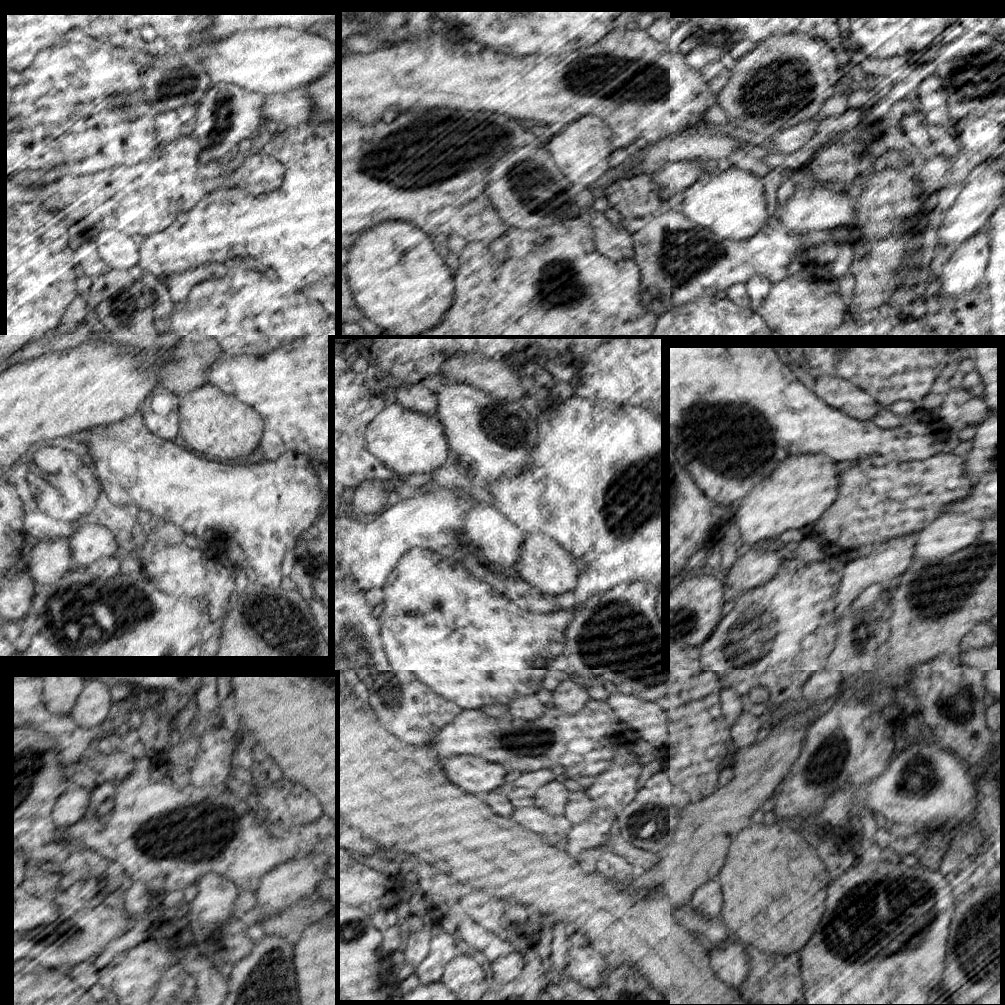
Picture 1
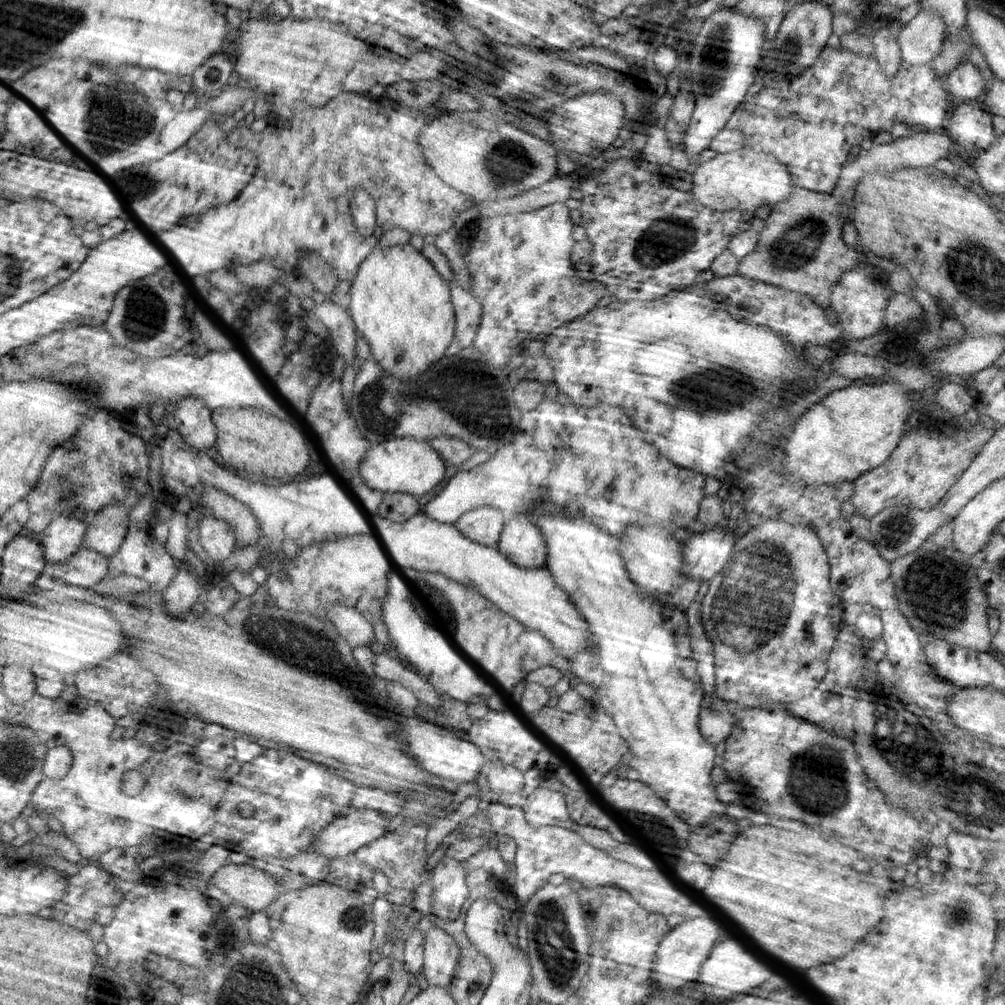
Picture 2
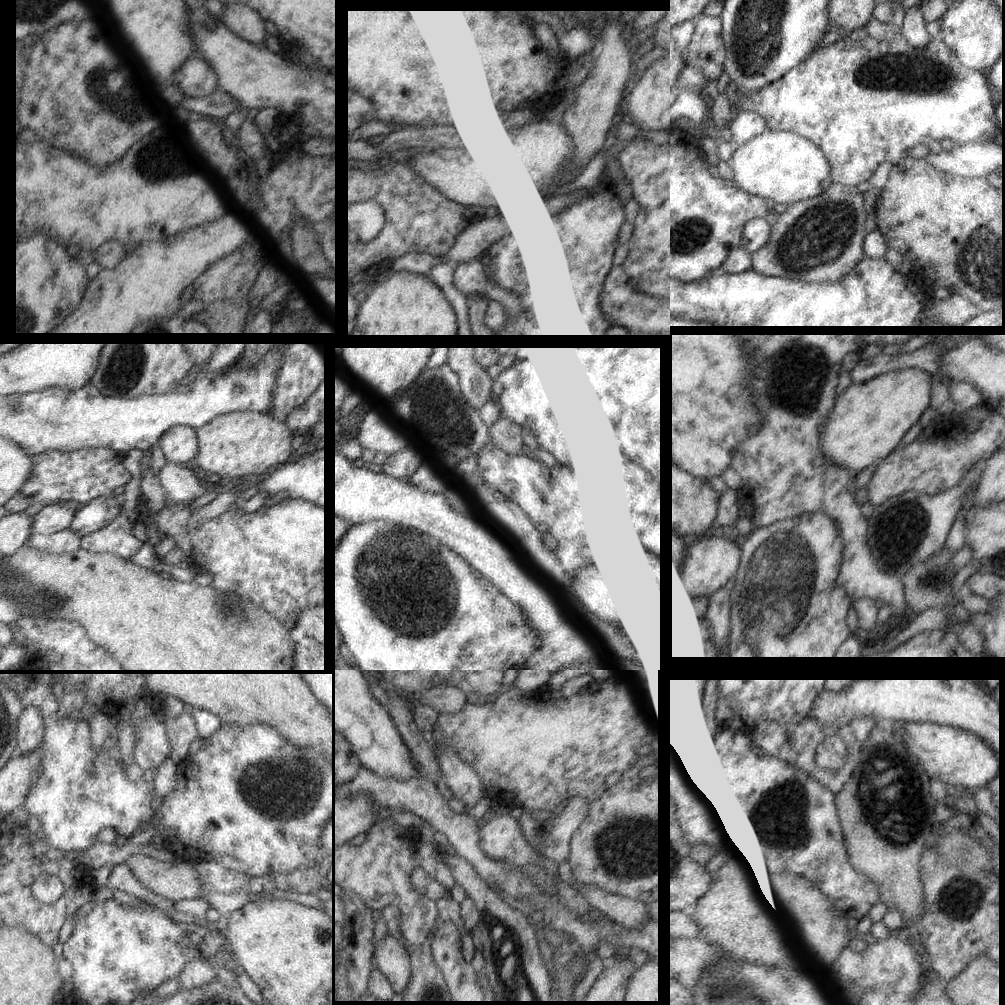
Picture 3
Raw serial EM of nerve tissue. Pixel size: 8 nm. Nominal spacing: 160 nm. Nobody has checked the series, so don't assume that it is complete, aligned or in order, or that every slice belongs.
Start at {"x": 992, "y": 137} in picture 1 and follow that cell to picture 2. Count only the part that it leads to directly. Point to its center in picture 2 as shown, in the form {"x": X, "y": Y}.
{"x": 965, "y": 83}

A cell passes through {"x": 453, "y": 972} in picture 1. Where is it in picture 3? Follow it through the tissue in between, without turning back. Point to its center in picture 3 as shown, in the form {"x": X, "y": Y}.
{"x": 391, "y": 957}

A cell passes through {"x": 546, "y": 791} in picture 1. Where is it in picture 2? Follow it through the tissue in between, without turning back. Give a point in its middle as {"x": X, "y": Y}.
{"x": 542, "y": 806}

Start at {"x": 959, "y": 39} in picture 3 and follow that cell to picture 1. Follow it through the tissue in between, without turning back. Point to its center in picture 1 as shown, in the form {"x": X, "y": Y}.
{"x": 932, "y": 97}

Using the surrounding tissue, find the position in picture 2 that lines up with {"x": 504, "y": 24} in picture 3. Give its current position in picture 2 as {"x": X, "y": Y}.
{"x": 431, "y": 8}

